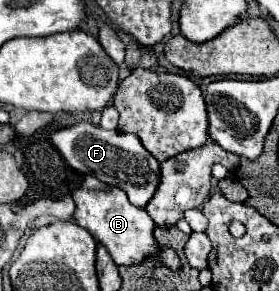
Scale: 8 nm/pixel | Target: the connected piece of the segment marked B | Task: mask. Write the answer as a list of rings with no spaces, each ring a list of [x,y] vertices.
[[[89,175],[83,179],[81,187],[73,193],[73,201],[77,205],[73,219],[81,227],[85,227],[99,243],[103,243],[107,247],[109,255],[113,257],[113,261],[117,265],[135,265],[135,263],[143,263],[147,259],[157,259],[159,265],[167,267],[169,271],[173,271],[173,273],[181,271],[179,255],[173,253],[171,247],[163,247],[155,241],[153,219],[147,215],[147,211],[137,209],[121,189],[109,187]]]

